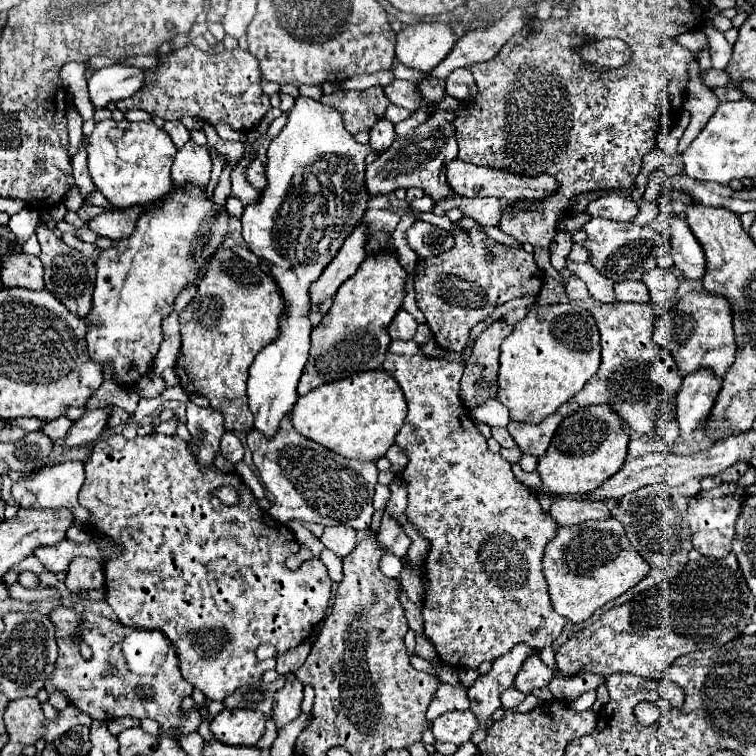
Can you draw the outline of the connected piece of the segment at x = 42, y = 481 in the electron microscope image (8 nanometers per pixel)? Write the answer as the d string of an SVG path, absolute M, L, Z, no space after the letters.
M75 460L75 462L61 462L57 466L43 466L41 470L37 470L31 476L25 476L17 482L13 482L11 486L11 496L15 498L15 502L21 508L33 508L33 510L41 510L41 508L69 508L75 514L75 524L83 530L89 530L89 520L91 520L91 512L87 508L83 508L77 502L77 494L83 486L83 462Z

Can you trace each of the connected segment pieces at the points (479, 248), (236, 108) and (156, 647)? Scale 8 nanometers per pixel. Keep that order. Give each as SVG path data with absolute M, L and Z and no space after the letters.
M481 230L457 232L457 246L453 250L443 252L433 258L419 258L419 262L415 266L417 308L427 318L427 324L433 330L437 344L449 352L463 352L469 330L477 322L483 322L497 306L501 306L517 296L537 294L541 286L543 286L541 270L537 268L533 254L527 254L523 248L505 248L491 238L485 238L485 234Z
M185 46L181 50L161 54L157 68L145 70L145 82L131 98L117 104L121 112L139 108L163 120L181 120L185 116L201 118L211 126L225 122L233 130L251 130L271 108L267 94L261 86L259 62L247 50L235 48L233 52L203 52L199 48Z
M57 608L51 612L51 620L57 626L57 644L59 658L53 678L47 682L47 692L61 690L67 694L73 706L89 714L93 720L111 720L111 718L137 718L137 720L155 720L161 730L179 740L181 736L193 734L199 730L203 716L197 706L189 712L181 708L183 700L193 694L193 686L181 676L179 656L175 646L161 630L141 630L127 628L121 622L111 622L101 614L87 612L83 614L85 628L83 640L89 644L93 656L85 660L79 652L79 646L71 642L75 636L77 614L69 608Z

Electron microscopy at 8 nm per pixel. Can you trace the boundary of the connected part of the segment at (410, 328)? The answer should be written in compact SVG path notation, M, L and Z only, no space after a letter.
M403 308L397 312L393 322L389 324L389 334L393 340L413 340L417 330L417 322L411 314L407 314Z

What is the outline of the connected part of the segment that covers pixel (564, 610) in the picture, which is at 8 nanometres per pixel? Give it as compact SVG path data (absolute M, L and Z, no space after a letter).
M605 518L605 520L589 520L589 522L581 522L577 526L559 528L557 536L545 548L543 574L549 584L549 596L551 596L555 612L569 618L571 622L579 624L579 622L587 620L595 610L605 606L607 602L619 598L621 594L625 594L627 590L637 586L649 574L649 564L631 546L621 522L615 518Z

